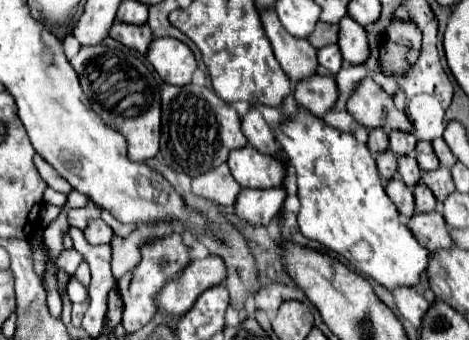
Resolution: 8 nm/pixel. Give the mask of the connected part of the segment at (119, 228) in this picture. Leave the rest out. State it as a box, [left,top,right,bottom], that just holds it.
[102,211,136,237]

